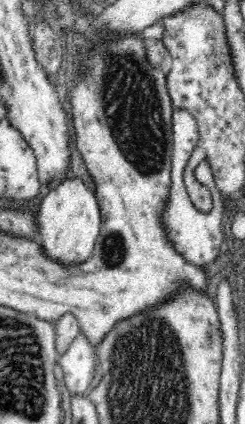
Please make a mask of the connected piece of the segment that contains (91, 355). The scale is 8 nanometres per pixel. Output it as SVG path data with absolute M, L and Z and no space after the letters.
M81 333L70 343L64 355L58 355L64 374L64 385L70 395L88 394L94 373L98 369L96 346Z

